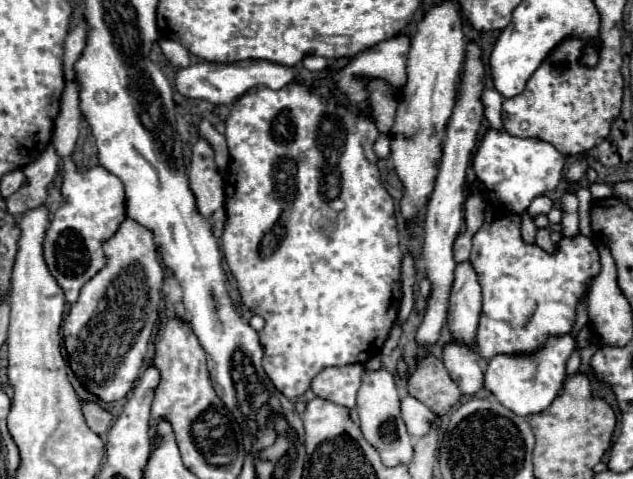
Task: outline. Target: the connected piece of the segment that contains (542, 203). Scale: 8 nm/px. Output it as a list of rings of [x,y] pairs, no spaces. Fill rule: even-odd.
[[[538,196],[532,200],[530,208],[528,208],[528,214],[530,216],[538,216],[538,214],[548,214],[552,210],[552,200],[546,198],[546,196]]]

